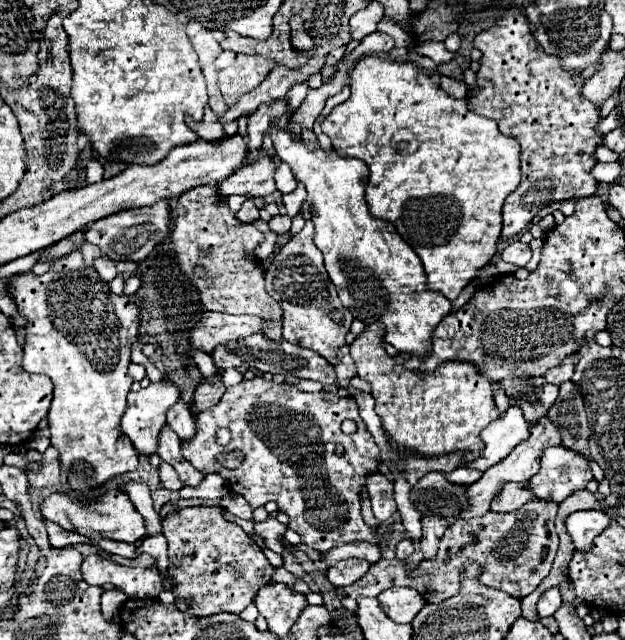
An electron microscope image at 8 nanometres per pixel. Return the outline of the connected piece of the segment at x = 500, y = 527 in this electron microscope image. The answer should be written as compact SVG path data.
M530 500L520 510L510 514L488 512L480 518L456 520L442 536L434 560L422 560L418 566L406 570L406 564L402 564L402 560L382 558L378 564L372 564L366 576L362 576L362 580L358 580L354 586L338 588L338 598L344 608L356 612L358 596L378 596L392 586L408 586L418 590L426 602L438 604L458 594L460 572L464 568L464 562L468 560L476 560L484 566L484 572L480 576L482 584L502 590L508 596L524 598L538 588L538 584L548 576L552 568L552 560L558 550L558 534L554 530L556 512L558 504Z

